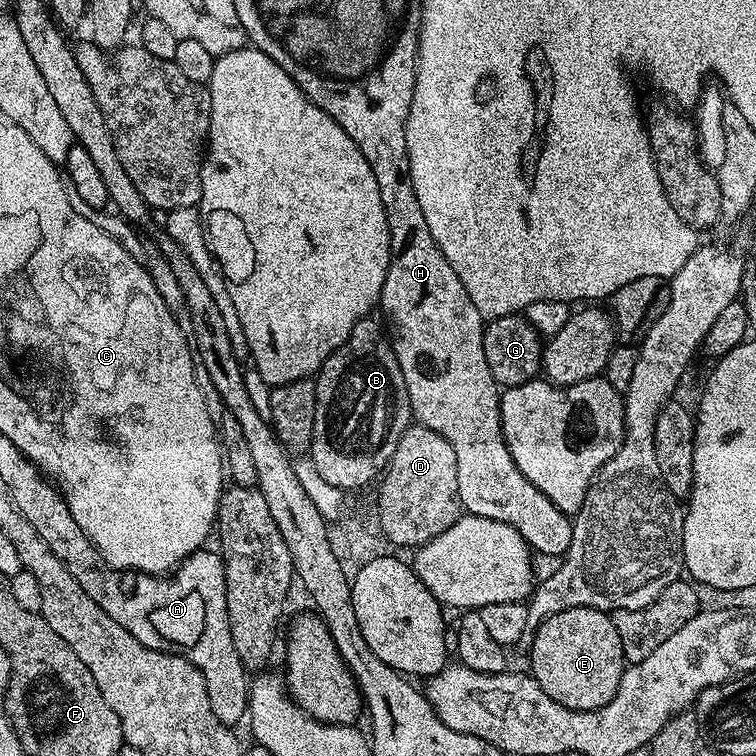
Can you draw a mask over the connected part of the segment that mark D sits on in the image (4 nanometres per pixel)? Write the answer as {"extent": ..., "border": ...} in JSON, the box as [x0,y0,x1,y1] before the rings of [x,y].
{"extent":[376,422,462,550],"border":[[[413,422],[408,425],[379,484],[380,498],[376,502],[376,512],[380,515],[379,531],[389,545],[397,544],[400,548],[415,550],[444,530],[449,530],[462,515],[458,494],[458,458],[454,458],[454,446],[450,446],[442,434],[434,434],[434,430],[421,424]]]}

